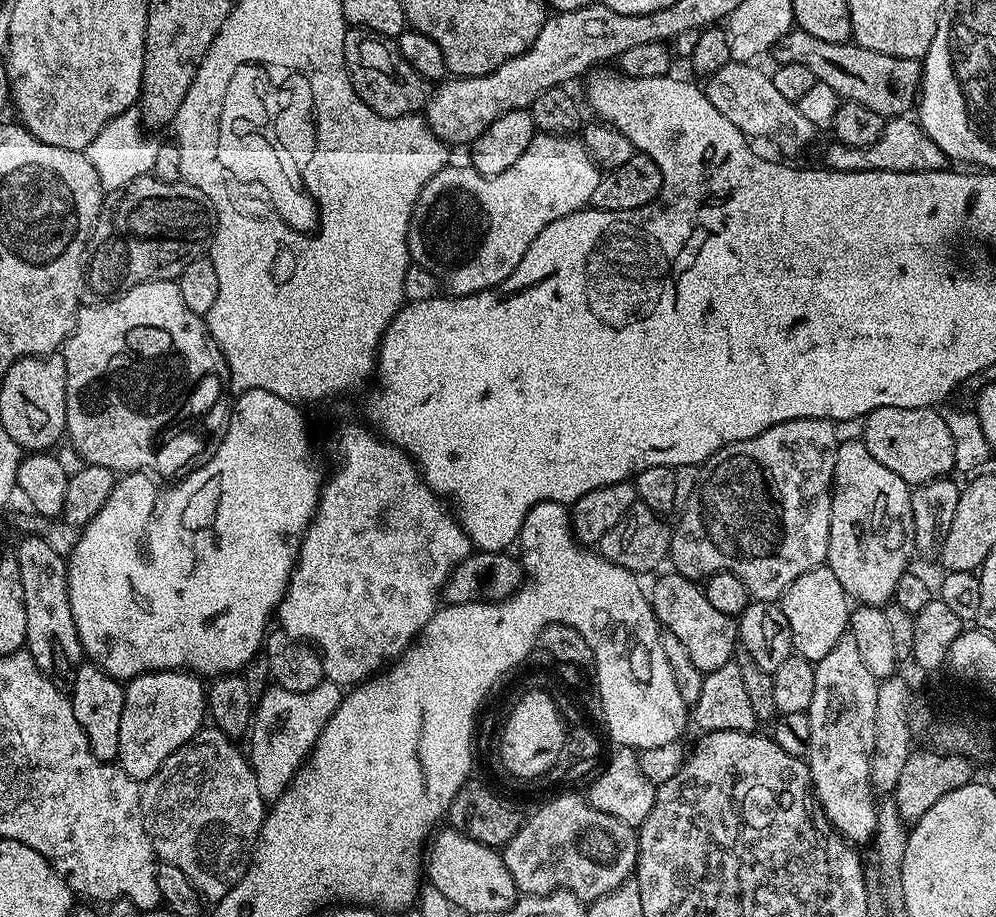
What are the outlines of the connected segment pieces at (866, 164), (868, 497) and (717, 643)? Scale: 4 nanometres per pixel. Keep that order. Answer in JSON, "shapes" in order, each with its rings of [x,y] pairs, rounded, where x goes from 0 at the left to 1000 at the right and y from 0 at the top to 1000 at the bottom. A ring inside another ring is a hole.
{"shapes":[[[[911,125],[889,130],[882,155],[873,155],[868,161],[835,155],[827,166],[826,182],[836,188],[942,188],[951,184],[954,179],[951,168],[942,164],[942,155],[930,147],[919,130],[914,130]]],[[[863,480],[849,481],[840,487],[829,618],[837,622],[837,630],[845,635],[845,643],[860,660],[893,658],[898,639],[902,639],[902,630],[913,623],[912,605],[918,602],[915,542],[914,529],[880,503]]],[[[672,623],[672,628],[667,628],[656,641],[653,641],[653,653],[655,655],[655,668],[659,672],[659,678],[664,686],[685,700],[689,704],[690,712],[693,713],[693,722],[701,726],[701,731],[708,735],[721,731],[721,726],[729,726],[736,719],[741,706],[741,680],[736,673],[724,670],[722,665],[717,665],[713,656],[709,656],[709,648],[706,640],[698,632],[690,632],[682,624]]]]}

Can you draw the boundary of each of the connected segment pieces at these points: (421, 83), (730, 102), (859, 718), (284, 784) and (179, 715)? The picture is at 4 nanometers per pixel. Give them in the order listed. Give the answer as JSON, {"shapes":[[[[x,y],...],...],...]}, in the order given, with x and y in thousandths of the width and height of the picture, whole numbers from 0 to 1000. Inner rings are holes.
{"shapes":[[[[350,29],[345,37],[345,67],[351,81],[351,89],[371,120],[376,120],[385,126],[412,126],[421,123],[429,115],[432,108],[432,92],[422,84],[420,76],[408,68],[408,63],[402,58],[397,47],[391,46],[387,40],[378,39],[365,31]]],[[[733,68],[710,84],[706,98],[713,111],[717,111],[717,120],[721,120],[721,124],[726,124],[732,133],[737,133],[748,148],[764,148],[784,166],[784,171],[795,172],[791,170],[809,165],[818,155],[821,142],[817,133],[807,128],[802,112],[787,106],[778,96],[774,82],[759,72],[755,68]]],[[[848,691],[841,704],[837,704],[829,718],[818,721],[818,725],[817,761],[813,761],[810,775],[813,783],[813,814],[809,832],[815,845],[815,859],[835,902],[856,921],[870,921],[880,909],[882,882],[882,868],[873,848],[873,827],[878,822],[878,796],[882,779],[882,744],[865,723],[861,704],[853,691]]],[[[329,743],[311,754],[291,754],[276,748],[270,750],[258,764],[249,803],[250,832],[260,865],[267,875],[277,872],[289,858],[345,760],[342,749]]],[[[184,731],[145,733],[124,746],[122,785],[118,787],[118,832],[138,853],[150,851],[207,785],[207,746]],[[205,785],[205,786],[204,786]]]]}

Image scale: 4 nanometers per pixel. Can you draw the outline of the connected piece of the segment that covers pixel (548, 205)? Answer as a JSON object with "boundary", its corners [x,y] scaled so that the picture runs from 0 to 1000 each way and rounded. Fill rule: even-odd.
{"boundary":[[[535,148],[524,172],[520,172],[512,185],[499,192],[485,192],[473,181],[465,183],[458,177],[451,178],[426,200],[418,214],[409,252],[413,287],[437,301],[445,317],[455,324],[488,318],[503,310],[518,293],[520,286],[524,286],[524,277],[532,273],[532,264],[536,264],[552,242],[593,224],[603,191],[603,184],[585,154],[574,148]]]}

